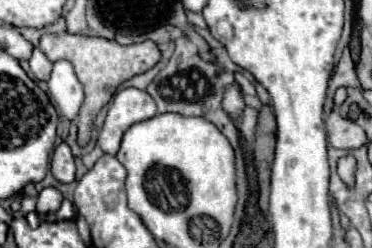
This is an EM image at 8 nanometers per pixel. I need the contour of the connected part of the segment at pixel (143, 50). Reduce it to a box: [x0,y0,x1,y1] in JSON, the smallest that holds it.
[39,32,161,146]

